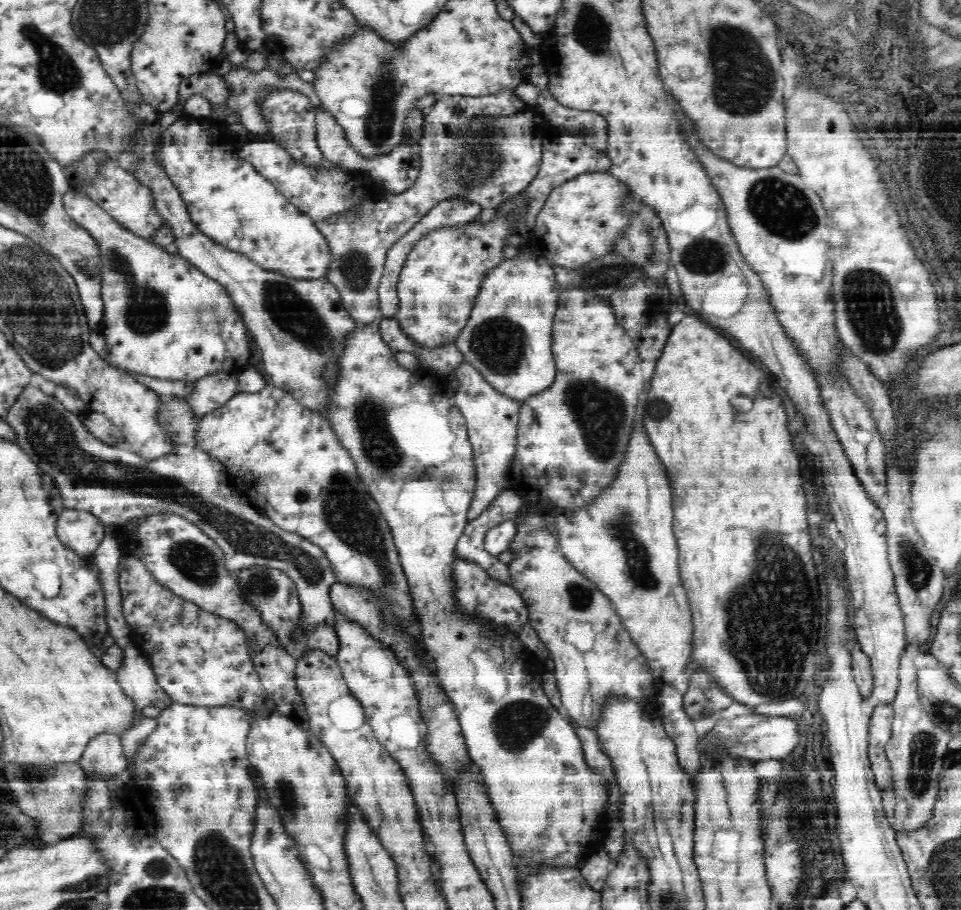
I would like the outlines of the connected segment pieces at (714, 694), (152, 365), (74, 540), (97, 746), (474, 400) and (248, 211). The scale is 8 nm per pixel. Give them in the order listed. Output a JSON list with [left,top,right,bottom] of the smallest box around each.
[[683,670,733,720],[64,190,254,383],[57,509,105,555],[79,734,129,781],[453,361,521,520],[161,118,331,280]]

